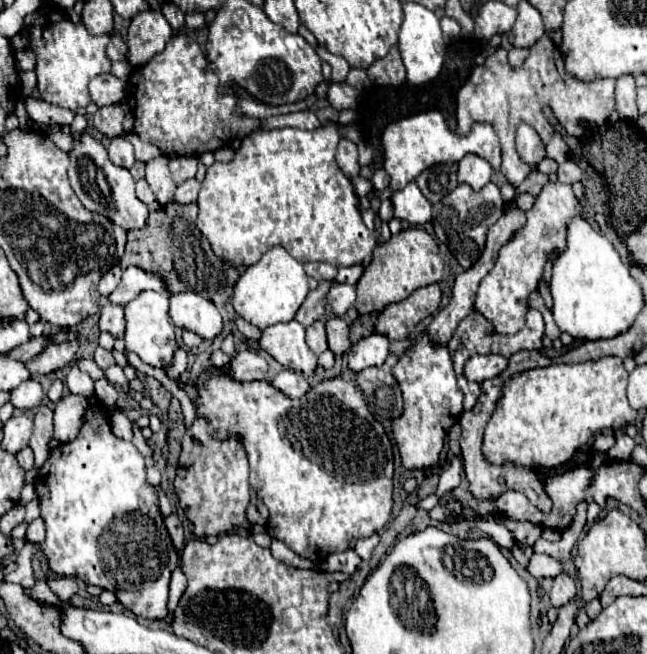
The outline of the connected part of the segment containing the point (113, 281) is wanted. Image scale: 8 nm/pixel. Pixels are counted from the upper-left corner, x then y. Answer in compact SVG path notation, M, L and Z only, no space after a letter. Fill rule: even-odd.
M113 266L113 268L101 278L101 282L99 282L99 294L107 298L107 296L115 290L115 286L119 284L119 280L121 280L121 268L119 268L119 266Z

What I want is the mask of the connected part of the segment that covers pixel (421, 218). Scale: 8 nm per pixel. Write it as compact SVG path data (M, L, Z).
M409 182L403 190L397 190L391 194L393 202L393 212L395 218L405 220L413 226L425 224L431 220L431 204L429 200L421 194L415 182Z

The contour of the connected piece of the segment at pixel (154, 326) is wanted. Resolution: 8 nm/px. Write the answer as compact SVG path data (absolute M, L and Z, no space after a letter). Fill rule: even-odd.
M143 290L135 300L131 300L125 306L125 342L127 350L135 352L145 364L153 368L165 368L173 360L173 352L177 350L175 342L175 326L169 318L169 298L155 292L155 290Z

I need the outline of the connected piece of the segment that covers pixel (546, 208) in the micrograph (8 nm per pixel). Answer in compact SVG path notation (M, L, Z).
M545 184L535 198L533 208L525 214L525 224L511 240L499 250L499 258L493 270L481 280L475 298L475 310L479 310L495 328L497 334L515 334L525 326L529 310L529 294L537 290L543 278L543 268L549 258L557 258L565 250L567 224L575 218L577 198L569 184Z

